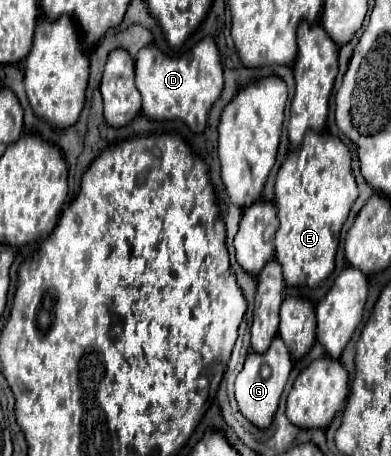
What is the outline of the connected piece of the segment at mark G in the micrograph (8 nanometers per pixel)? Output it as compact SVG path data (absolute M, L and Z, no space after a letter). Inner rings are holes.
M279 337L273 339L267 353L249 353L247 355L245 367L241 369L241 373L235 379L235 399L237 399L239 411L243 413L243 417L247 421L251 421L255 427L267 429L271 425L273 415L275 415L277 405L279 405L279 397L285 389L285 383L289 379L291 369L293 369L293 363L291 363L289 351ZM265 365L269 367L269 371L263 371Z

